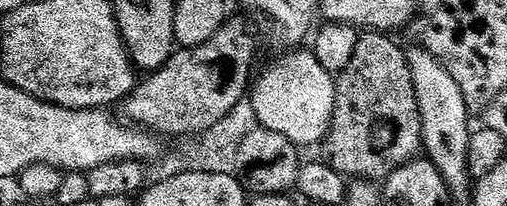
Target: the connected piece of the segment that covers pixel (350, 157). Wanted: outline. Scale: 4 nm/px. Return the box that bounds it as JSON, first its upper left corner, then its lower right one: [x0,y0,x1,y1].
[323,32,423,180]

